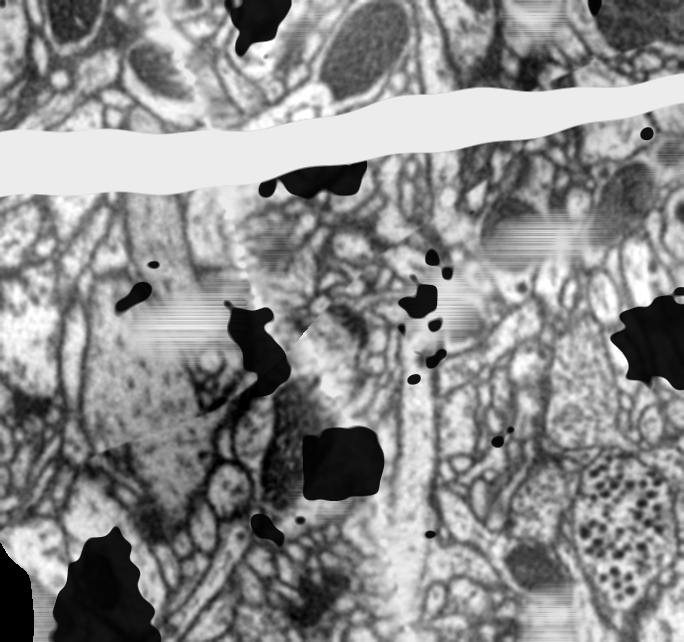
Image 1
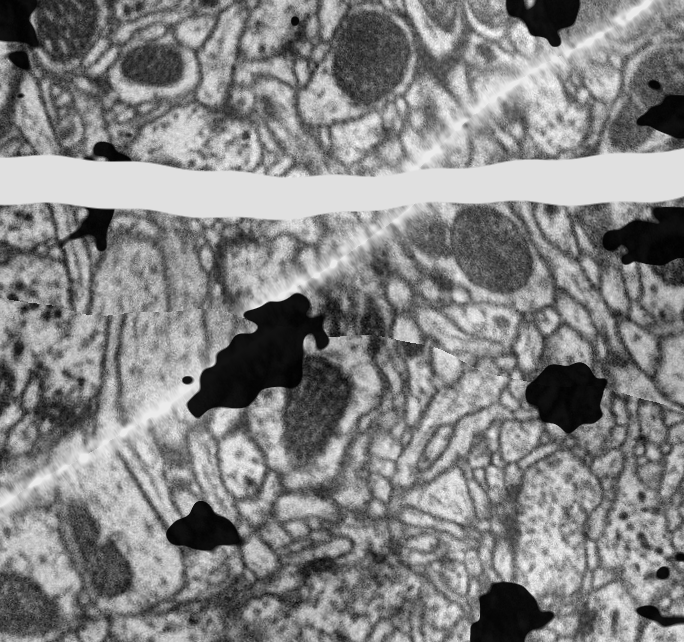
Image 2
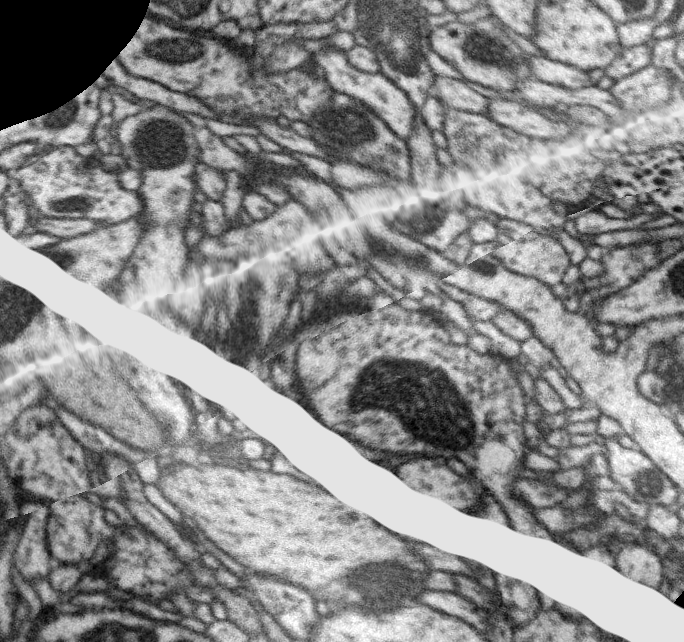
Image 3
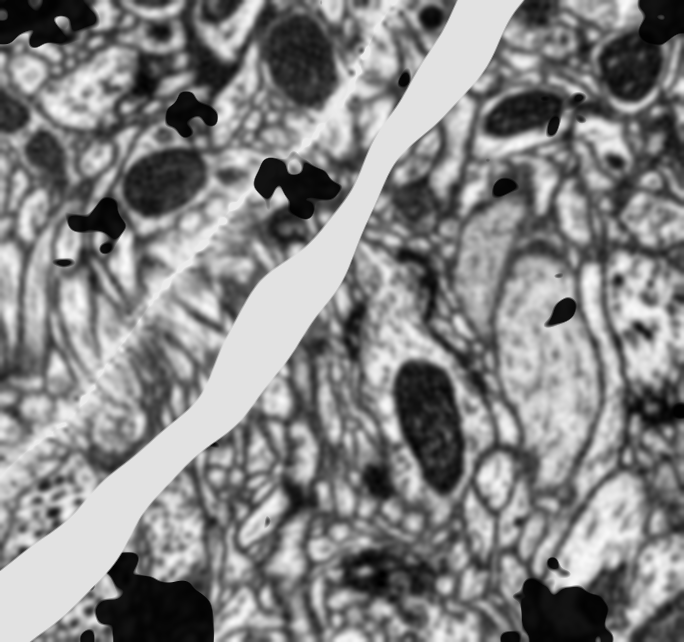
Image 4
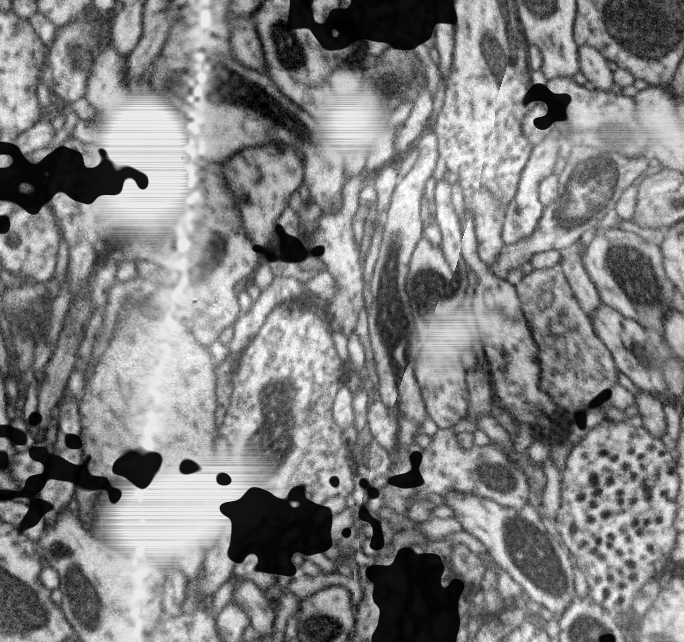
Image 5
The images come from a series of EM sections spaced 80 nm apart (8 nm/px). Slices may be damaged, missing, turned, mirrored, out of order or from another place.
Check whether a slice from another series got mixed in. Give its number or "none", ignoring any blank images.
none

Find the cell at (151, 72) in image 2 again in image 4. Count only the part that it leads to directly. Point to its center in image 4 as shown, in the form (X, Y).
(516, 119)

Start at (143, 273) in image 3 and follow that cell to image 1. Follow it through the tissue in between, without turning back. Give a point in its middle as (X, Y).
(371, 39)

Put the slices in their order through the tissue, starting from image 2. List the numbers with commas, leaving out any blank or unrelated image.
2, 4, 1, 3, 5

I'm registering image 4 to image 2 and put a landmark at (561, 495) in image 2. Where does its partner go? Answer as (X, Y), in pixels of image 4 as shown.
(171, 508)

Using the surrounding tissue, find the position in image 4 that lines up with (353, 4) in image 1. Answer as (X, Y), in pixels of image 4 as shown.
(314, 22)

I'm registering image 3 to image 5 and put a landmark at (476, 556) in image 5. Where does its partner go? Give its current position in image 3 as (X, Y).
(681, 331)

